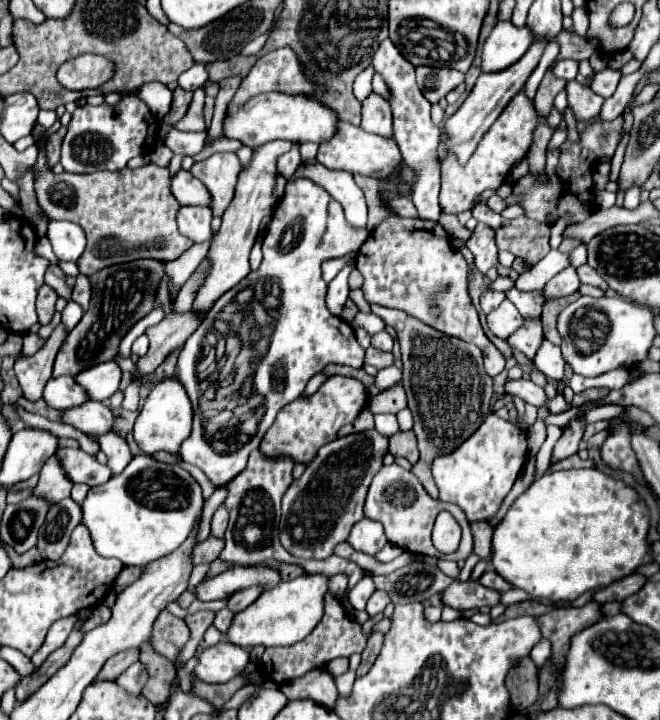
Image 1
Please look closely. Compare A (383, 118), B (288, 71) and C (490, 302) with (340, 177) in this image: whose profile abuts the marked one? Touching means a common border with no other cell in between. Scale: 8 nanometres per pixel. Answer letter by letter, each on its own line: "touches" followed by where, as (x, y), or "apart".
A: apart
B: apart
C: apart

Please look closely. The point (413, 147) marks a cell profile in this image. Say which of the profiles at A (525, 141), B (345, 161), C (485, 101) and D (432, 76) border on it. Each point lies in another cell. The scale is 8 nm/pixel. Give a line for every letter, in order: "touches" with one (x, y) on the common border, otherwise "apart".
A: touches (440, 187)
B: touches (400, 150)
C: touches (438, 151)
D: touches (420, 89)

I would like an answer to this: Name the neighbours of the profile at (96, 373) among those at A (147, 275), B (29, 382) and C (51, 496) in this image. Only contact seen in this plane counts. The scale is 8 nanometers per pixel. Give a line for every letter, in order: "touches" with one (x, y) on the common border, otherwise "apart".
A: touches (93, 365)
B: apart
C: apart

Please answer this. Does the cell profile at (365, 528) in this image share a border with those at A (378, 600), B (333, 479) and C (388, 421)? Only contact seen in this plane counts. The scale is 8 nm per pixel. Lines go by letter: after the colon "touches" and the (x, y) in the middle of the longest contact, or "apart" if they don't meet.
A: apart
B: touches (353, 526)
C: apart

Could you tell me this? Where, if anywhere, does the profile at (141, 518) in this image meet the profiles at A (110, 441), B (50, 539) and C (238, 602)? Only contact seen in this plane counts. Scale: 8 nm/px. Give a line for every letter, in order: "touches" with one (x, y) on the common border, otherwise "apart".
A: touches (124, 467)
B: touches (81, 513)
C: apart

